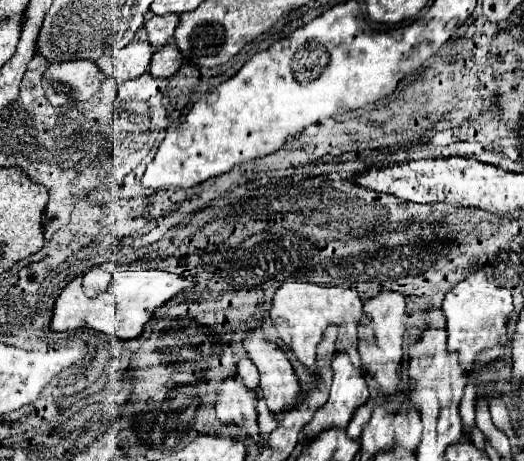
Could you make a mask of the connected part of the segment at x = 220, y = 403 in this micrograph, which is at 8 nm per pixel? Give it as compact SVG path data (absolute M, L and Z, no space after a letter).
M227 378L217 390L217 400L215 400L217 418L223 424L225 420L231 420L233 424L241 426L255 442L259 442L255 404L257 404L255 392L237 378Z

